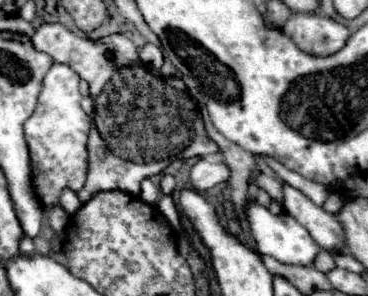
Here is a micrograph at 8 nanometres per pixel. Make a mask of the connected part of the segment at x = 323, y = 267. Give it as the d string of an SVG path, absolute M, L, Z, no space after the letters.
M320 250L320 254L318 254L316 260L314 260L314 268L318 268L320 272L330 272L334 266L336 266L336 264L334 264L332 254L326 252L326 250Z

